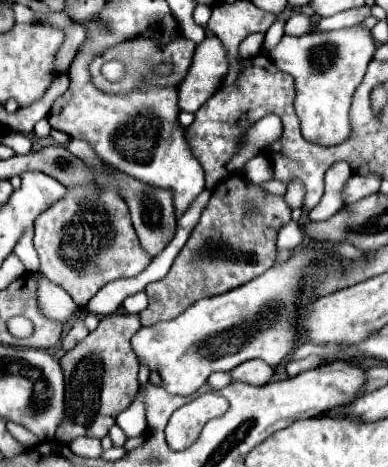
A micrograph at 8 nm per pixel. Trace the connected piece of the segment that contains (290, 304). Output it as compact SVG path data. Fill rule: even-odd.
M318 247L294 253L280 267L268 269L250 283L218 297L206 297L190 305L172 321L142 327L132 337L132 349L140 363L150 369L150 383L174 395L196 393L214 371L230 371L248 359L264 359L276 367L288 359L296 341L296 295L306 267L324 261Z

